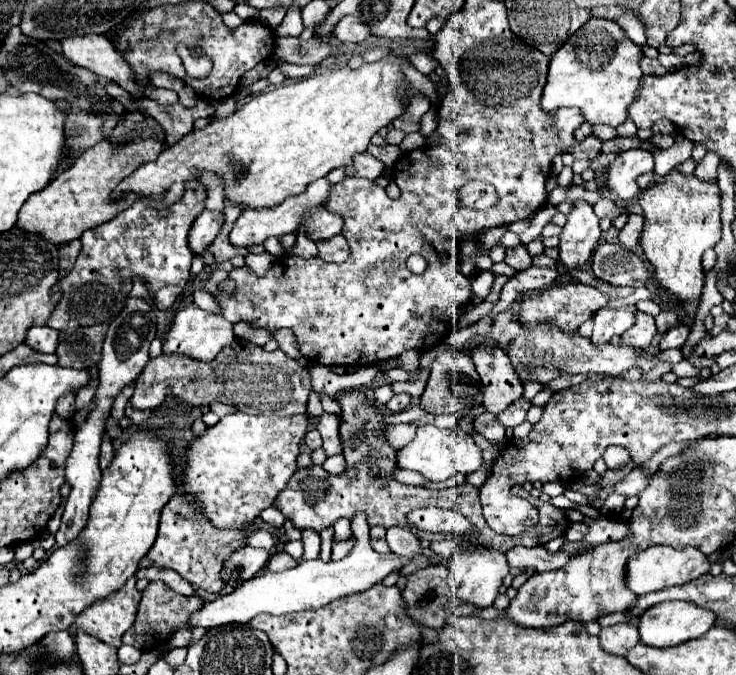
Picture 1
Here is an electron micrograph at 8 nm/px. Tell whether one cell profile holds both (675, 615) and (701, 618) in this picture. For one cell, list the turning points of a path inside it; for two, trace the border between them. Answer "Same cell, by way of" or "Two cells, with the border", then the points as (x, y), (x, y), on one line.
Same cell, by way of (688, 615)

